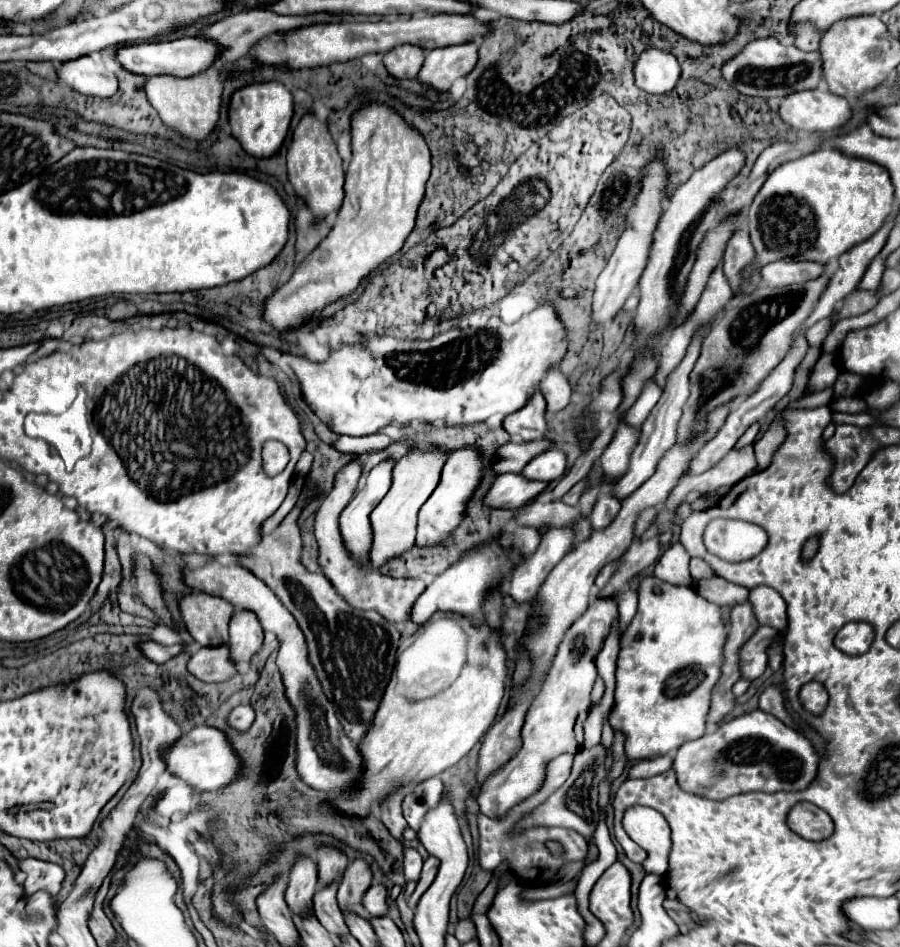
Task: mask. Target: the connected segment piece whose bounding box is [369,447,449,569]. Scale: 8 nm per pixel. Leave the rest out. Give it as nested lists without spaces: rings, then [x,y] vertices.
[[[429,447],[429,449],[411,449],[405,453],[395,469],[393,469],[393,485],[383,501],[371,513],[371,529],[373,529],[373,543],[369,549],[369,561],[375,569],[381,569],[387,561],[401,557],[415,545],[415,529],[417,529],[417,513],[421,505],[429,499],[435,491],[441,469],[449,457],[447,449]]]

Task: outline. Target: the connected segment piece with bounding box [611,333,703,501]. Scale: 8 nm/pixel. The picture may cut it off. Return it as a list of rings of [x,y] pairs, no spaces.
[[[699,333],[699,337],[695,337],[695,345],[691,345],[691,349],[687,351],[687,357],[681,361],[681,365],[675,369],[675,373],[671,373],[671,377],[667,379],[667,389],[663,391],[659,403],[653,407],[651,415],[645,419],[643,427],[641,427],[641,439],[631,455],[631,465],[629,465],[629,471],[611,487],[611,493],[613,497],[619,501],[623,501],[625,497],[629,497],[635,489],[639,489],[653,473],[655,473],[655,467],[659,463],[659,459],[665,455],[667,449],[671,449],[671,445],[675,445],[675,433],[677,433],[677,421],[681,417],[681,409],[689,397],[689,373],[699,357],[699,349],[701,349],[701,339],[703,335]]]

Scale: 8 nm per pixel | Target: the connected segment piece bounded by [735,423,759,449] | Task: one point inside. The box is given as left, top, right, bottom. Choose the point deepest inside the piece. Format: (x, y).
(750, 435)

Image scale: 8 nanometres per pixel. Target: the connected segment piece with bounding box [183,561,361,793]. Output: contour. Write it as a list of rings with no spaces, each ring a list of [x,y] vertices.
[[[209,561],[203,567],[183,569],[183,583],[193,591],[197,589],[203,593],[223,597],[225,601],[235,605],[235,609],[253,611],[263,631],[273,633],[277,637],[279,641],[277,667],[281,673],[281,681],[285,685],[285,697],[291,703],[297,721],[295,769],[299,777],[313,789],[325,793],[341,793],[345,789],[351,789],[355,785],[357,775],[361,773],[361,757],[359,751],[355,749],[355,743],[351,743],[343,733],[337,713],[321,689],[315,667],[309,663],[307,657],[303,631],[299,629],[295,617],[285,609],[285,605],[275,597],[275,593],[263,581],[259,581],[241,565],[221,565],[217,561]]]

